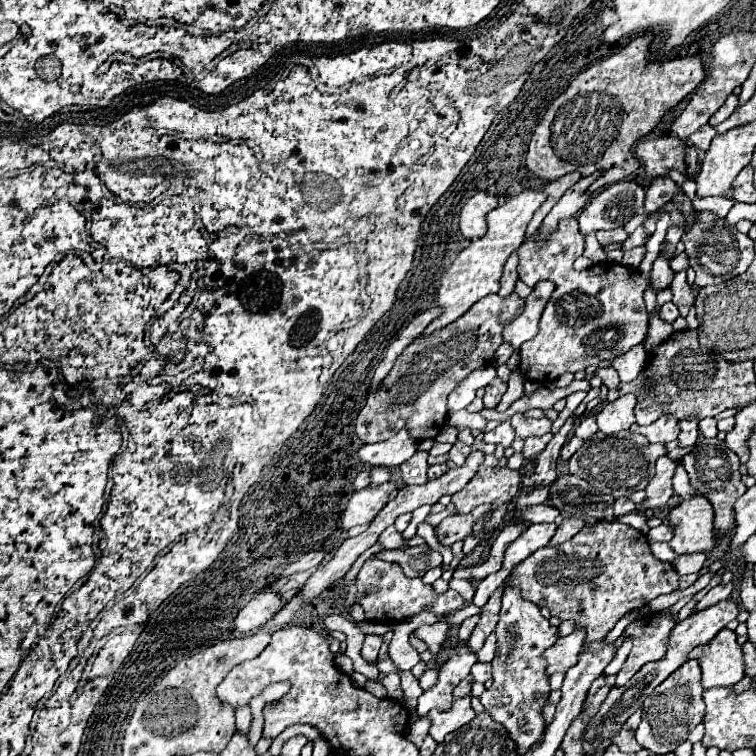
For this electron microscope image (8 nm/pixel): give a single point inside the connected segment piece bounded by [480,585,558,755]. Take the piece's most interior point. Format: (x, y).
(520, 687)

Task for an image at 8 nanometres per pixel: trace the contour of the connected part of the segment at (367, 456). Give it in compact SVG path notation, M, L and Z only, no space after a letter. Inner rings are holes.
M402 429L384 443L362 445L358 449L358 457L362 463L394 469L404 461L408 461L414 455L414 451L416 451L416 441L410 441L408 431Z

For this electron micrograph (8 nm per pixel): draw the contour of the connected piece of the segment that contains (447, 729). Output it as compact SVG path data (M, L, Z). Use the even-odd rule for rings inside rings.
M462 697L462 699L456 699L448 711L434 709L428 715L432 717L430 735L434 741L442 743L448 733L452 733L452 731L460 729L462 725L466 725L468 721L472 721L476 717L476 711L470 705L470 697Z

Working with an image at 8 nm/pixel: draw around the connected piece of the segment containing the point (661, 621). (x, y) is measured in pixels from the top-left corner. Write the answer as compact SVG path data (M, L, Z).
M666 611L648 613L642 621L626 627L624 635L634 637L634 647L616 675L616 685L626 685L632 675L648 661L662 659L668 645L668 635L676 625L676 617L668 617Z

